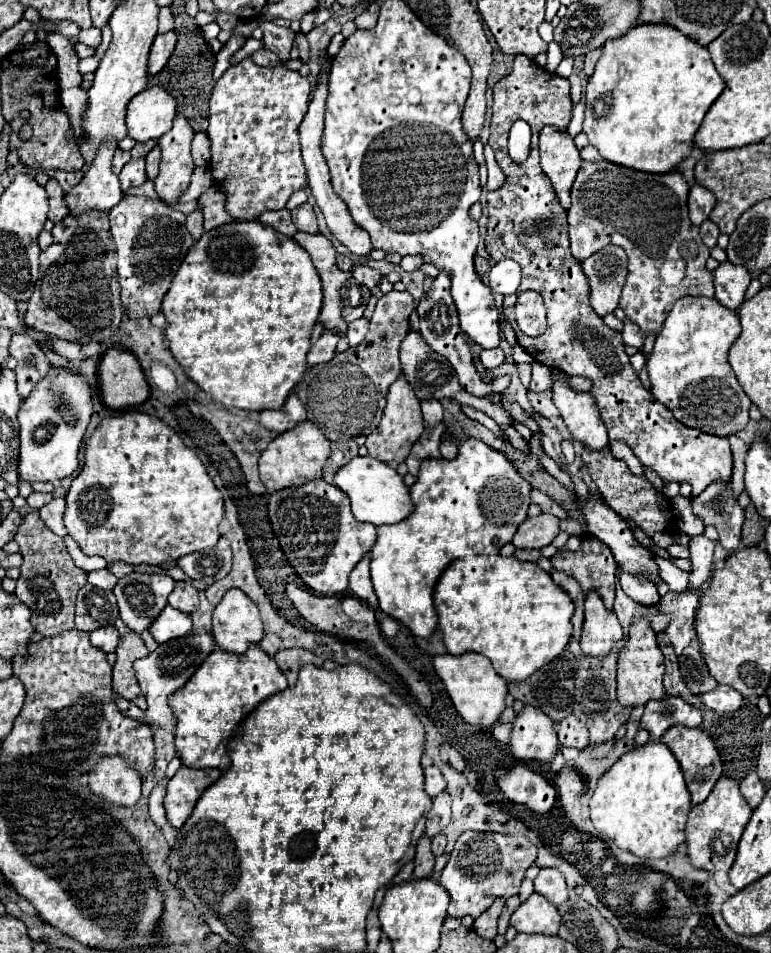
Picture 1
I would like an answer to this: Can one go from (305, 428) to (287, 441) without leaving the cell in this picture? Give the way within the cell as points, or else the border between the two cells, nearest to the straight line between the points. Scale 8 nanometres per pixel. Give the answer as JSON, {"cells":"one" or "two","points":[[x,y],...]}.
{"cells":"one","points":[[295,431]]}

